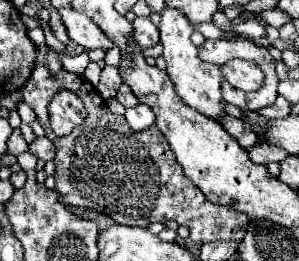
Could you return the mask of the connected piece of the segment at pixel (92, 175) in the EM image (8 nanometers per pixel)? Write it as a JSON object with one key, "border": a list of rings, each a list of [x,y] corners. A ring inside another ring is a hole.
{"border":[[[36,62],[36,68],[22,88],[22,102],[26,102],[40,126],[46,130],[46,138],[56,146],[54,158],[54,180],[56,192],[60,192],[66,206],[92,208],[110,216],[116,224],[140,226],[146,228],[152,222],[176,220],[182,226],[190,228],[192,242],[214,242],[214,240],[242,240],[248,228],[248,216],[228,206],[212,204],[198,186],[182,172],[182,166],[176,162],[174,152],[168,146],[164,134],[150,126],[142,132],[134,132],[124,116],[112,114],[98,92],[90,86],[84,76],[60,70],[52,74],[42,62]],[[60,88],[72,90],[86,106],[88,118],[80,124],[68,138],[56,138],[48,126],[48,102]]]}

